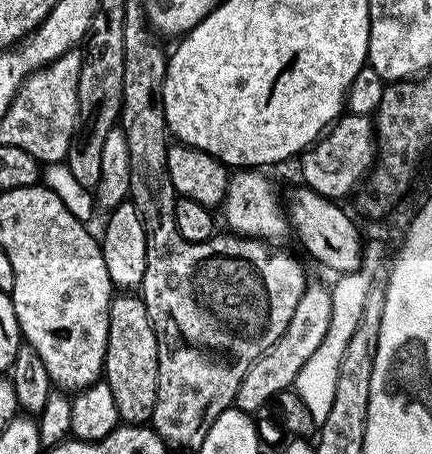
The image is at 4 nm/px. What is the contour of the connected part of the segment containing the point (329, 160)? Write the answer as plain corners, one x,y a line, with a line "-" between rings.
342,113
329,127
327,133
318,138
304,154
300,155
301,178
306,187
325,198
345,200
357,185
366,181
377,156
375,122
367,114

